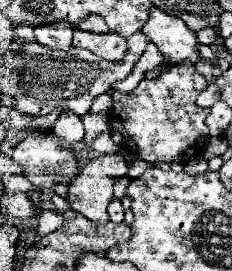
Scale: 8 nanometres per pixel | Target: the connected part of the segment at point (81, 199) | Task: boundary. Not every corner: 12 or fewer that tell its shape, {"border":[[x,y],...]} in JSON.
{"border":[[130,157],[90,160],[68,186],[70,208],[108,222],[106,208]]}

